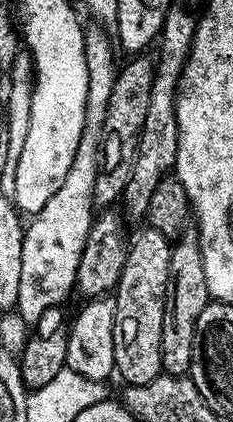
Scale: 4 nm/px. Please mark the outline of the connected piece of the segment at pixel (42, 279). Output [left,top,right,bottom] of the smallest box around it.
[17,24,117,324]

